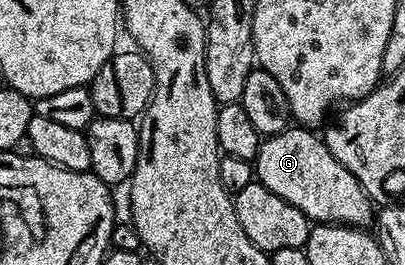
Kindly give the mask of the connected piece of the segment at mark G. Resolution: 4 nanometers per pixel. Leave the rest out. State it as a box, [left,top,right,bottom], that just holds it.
[253,127,377,227]

